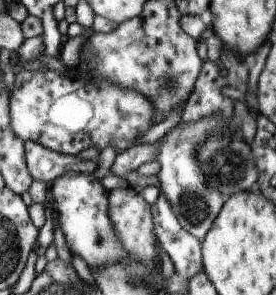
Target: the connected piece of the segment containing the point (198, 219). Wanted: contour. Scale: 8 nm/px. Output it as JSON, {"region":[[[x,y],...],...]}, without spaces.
{"region":[[[217,114],[214,117],[200,119],[188,125],[178,122],[160,139],[161,145],[156,158],[160,163],[160,169],[155,174],[159,182],[159,190],[168,199],[178,224],[200,242],[222,208],[224,200],[218,191],[209,189],[205,185],[203,174],[195,160],[195,148],[204,142],[205,132],[212,131],[216,134],[223,130],[223,125],[217,118]]]}

